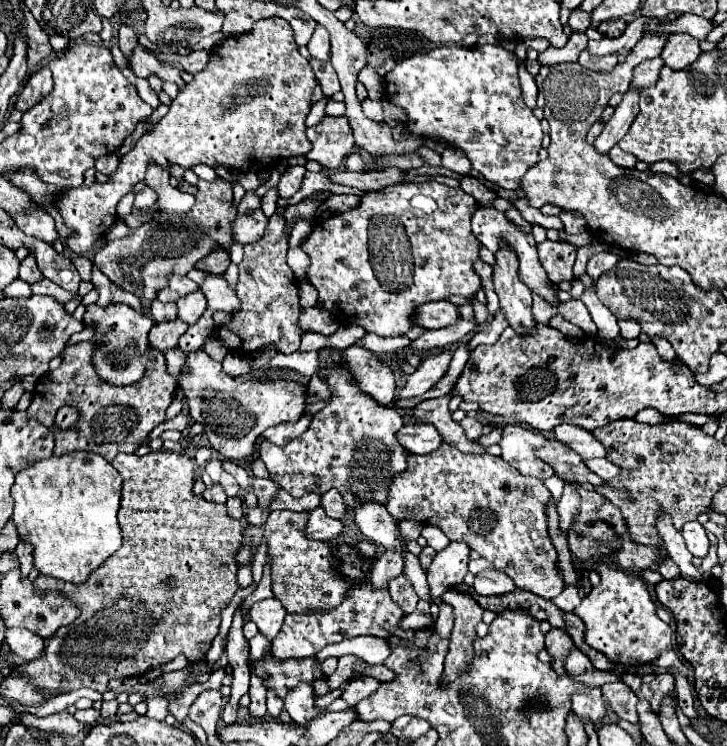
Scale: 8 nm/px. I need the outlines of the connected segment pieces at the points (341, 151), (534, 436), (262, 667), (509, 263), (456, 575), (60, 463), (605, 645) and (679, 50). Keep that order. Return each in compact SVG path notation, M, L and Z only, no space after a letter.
M328 118L306 130L312 150L306 154L308 160L318 162L326 170L338 170L342 158L354 150L354 136L348 118Z
M504 426L504 434L500 440L500 448L502 448L500 456L520 474L546 480L554 472L552 468L548 468L548 464L538 460L534 454L536 448L540 448L540 444L546 444L546 442L548 440L540 432L526 430L520 426Z
M266 656L266 660L264 660L264 662L254 662L254 666L252 666L252 668L256 668L256 674L262 678L264 686L266 686L266 688L276 690L276 694L278 694L278 696L286 696L286 694L288 694L296 684L300 684L300 682L314 684L316 676L322 676L322 678L326 680L326 676L322 674L322 668L320 668L320 666L316 666L314 658L308 658L308 660L284 660L284 664L280 664L280 662L272 660L272 656Z
M500 244L494 264L494 292L498 294L500 308L506 312L510 326L524 334L536 326L532 318L530 288L518 276L518 256L508 244Z
M450 542L450 546L436 554L428 568L430 594L440 596L452 584L464 580L470 562L470 548L464 542Z
M82 450L38 460L16 476L12 522L16 522L22 540L34 546L34 566L40 574L82 584L90 572L120 548L116 520L120 490L122 478L116 468L100 454Z
M596 562L590 568L594 572L598 572L600 584L596 588L592 588L592 592L582 600L582 604L574 612L576 616L582 618L582 622L586 626L588 646L602 652L614 664L622 664L622 666L642 666L642 664L648 664L648 662L656 660L656 656L662 650L672 650L672 628L670 628L670 624L662 622L656 616L656 606L650 600L650 594L648 594L648 588L646 588L644 580L634 576L634 574L628 574L628 572L620 570L618 566L604 564L604 562Z
M684 32L672 34L672 40L668 40L668 44L664 46L664 52L662 52L664 64L674 70L688 68L698 56L700 56L698 40Z

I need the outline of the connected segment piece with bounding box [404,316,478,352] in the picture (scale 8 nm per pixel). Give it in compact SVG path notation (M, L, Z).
M462 316L456 320L456 324L440 328L440 330L428 330L424 332L420 338L416 338L408 348L404 348L404 352L424 352L424 350L434 350L434 348L444 348L448 344L460 342L464 336L468 336L470 332L476 330L476 322L474 320L464 320Z

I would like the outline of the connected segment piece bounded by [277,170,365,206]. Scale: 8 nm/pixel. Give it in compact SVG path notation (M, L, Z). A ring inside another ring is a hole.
M320 170L320 172L316 172L316 174L314 174L314 172L306 172L306 176L304 176L304 180L302 180L302 188L300 188L292 198L279 198L277 206L296 205L298 202L306 200L310 194L322 192L322 190L328 190L328 192L332 192L332 194L353 194L360 197L365 194L365 192L357 188L348 188L348 186L330 182L330 172Z

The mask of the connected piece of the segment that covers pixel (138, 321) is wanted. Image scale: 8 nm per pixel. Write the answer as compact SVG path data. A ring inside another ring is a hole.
M112 302L106 308L90 304L84 314L84 324L92 322L96 324L98 348L94 352L94 368L98 376L116 386L126 386L140 380L140 376L144 376L144 364L148 362L148 332L152 328L152 320L126 304Z

